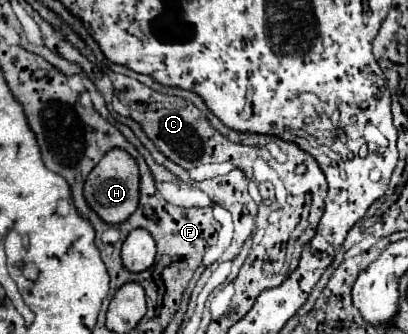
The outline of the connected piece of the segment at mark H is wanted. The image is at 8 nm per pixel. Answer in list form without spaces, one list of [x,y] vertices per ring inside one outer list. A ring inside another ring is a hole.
[[[110,149],[86,177],[84,199],[104,223],[118,225],[136,211],[138,195],[140,195],[138,185],[140,185],[140,175],[138,175],[138,165],[134,163],[134,159],[130,159],[130,155],[126,155],[126,151],[122,149]]]

